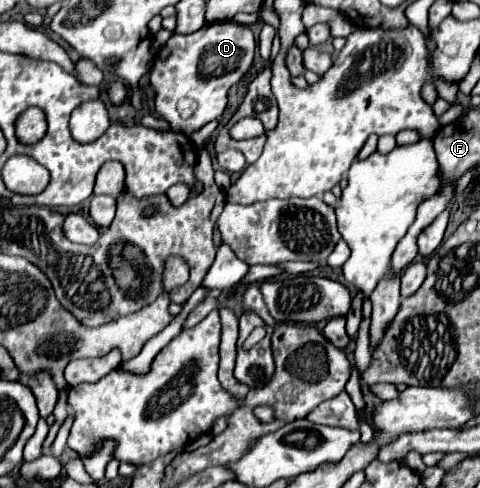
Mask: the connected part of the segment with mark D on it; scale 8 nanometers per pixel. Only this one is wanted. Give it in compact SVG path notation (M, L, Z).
M234 20L208 24L202 30L182 36L174 32L166 46L158 52L150 70L150 86L154 88L154 110L166 120L174 132L192 134L206 122L222 116L226 108L226 96L232 84L236 84L250 68L256 42L248 26Z

